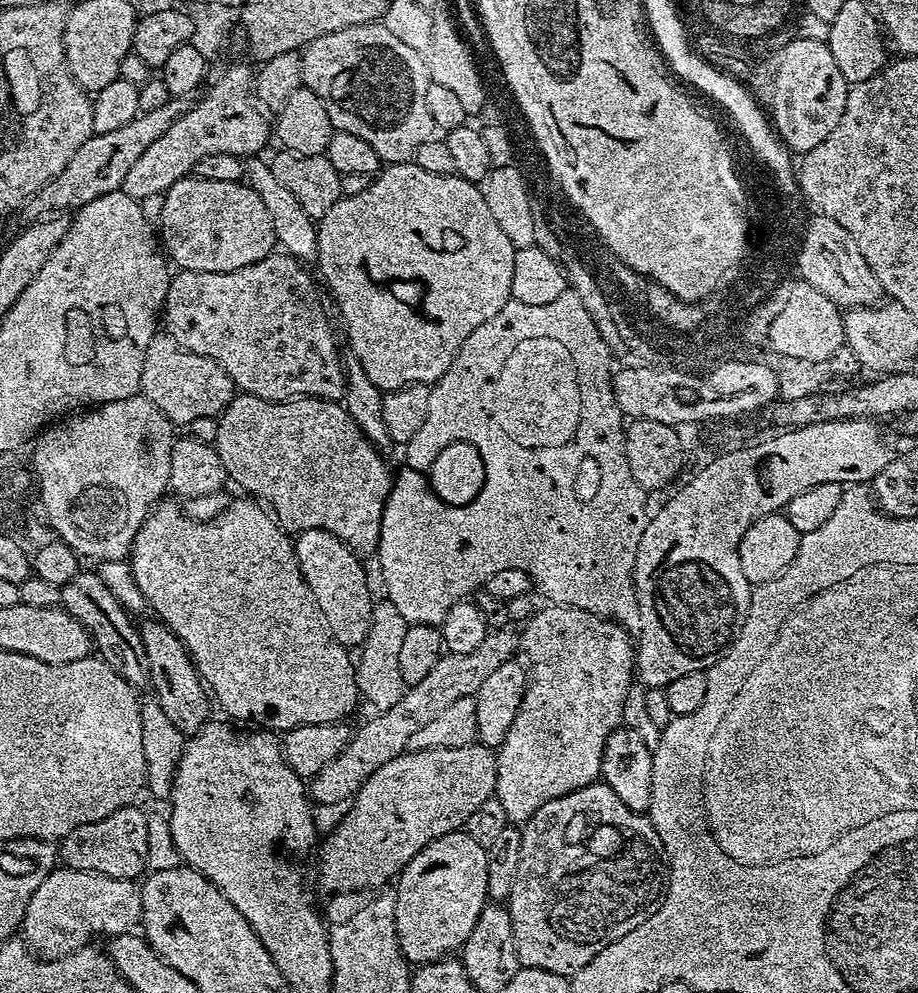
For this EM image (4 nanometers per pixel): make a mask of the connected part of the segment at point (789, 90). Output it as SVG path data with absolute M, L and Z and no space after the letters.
M792 38L781 50L780 65L774 68L775 99L771 101L770 119L793 153L814 150L838 126L846 110L849 87L827 43Z

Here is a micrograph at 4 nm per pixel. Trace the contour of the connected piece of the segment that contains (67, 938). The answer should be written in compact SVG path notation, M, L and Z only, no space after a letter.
M67 866L57 867L49 876L40 882L38 890L34 890L34 898L26 906L24 923L22 925L22 939L37 957L45 956L48 962L54 962L60 956L69 956L71 952L78 952L89 943L91 936L104 935L104 938L120 936L123 932L132 932L140 924L139 887L128 880L119 880L116 874L99 872L83 872L77 868Z

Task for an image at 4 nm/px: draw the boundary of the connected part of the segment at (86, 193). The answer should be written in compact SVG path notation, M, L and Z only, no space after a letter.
M128 124L118 130L110 130L110 134L93 134L89 140L82 142L74 158L66 162L66 170L42 186L42 190L30 200L30 207L40 212L36 214L68 214L86 206L86 202L94 202L94 198L102 198L102 194L121 191L126 174L130 174L130 166L142 158L151 144L151 139L134 129Z

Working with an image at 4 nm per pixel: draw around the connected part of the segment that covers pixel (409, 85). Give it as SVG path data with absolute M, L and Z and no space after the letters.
M372 44L364 50L360 50L358 60L340 70L326 88L322 88L322 92L318 94L318 98L322 98L322 102L326 106L326 114L330 114L330 122L333 124L336 114L348 114L354 118L354 130L350 130L350 134L355 134L358 138L363 138L366 142L371 142L375 133L393 132L396 128L401 127L420 101L426 98L426 90L418 90L412 68L408 66L406 58L402 58L394 48L384 46L384 44Z

